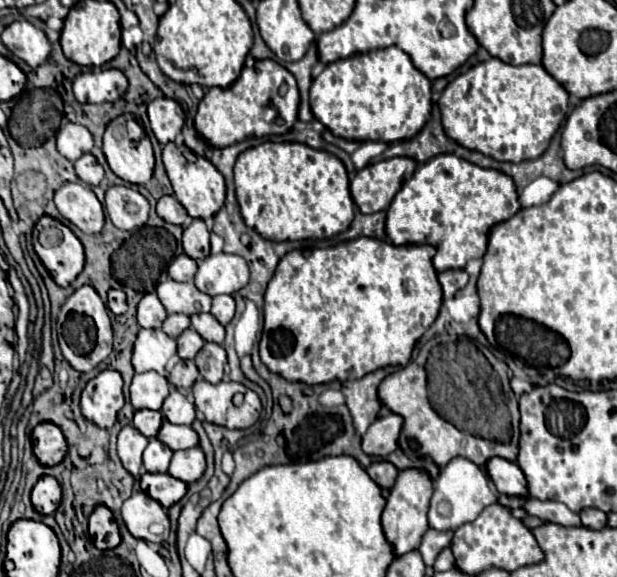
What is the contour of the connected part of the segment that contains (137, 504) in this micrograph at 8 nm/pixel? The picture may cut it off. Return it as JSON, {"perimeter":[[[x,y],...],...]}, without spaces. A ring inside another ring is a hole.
{"perimeter":[[[140,491],[140,493],[134,493],[134,495],[132,495],[132,497],[130,497],[130,499],[126,499],[126,501],[124,501],[124,505],[122,505],[122,519],[124,519],[124,523],[126,523],[126,527],[128,527],[128,531],[130,531],[130,533],[132,533],[132,535],[134,535],[134,537],[136,537],[136,539],[144,539],[144,541],[152,541],[152,543],[161,543],[161,544],[162,544],[162,543],[163,543],[163,542],[164,542],[164,541],[165,541],[165,539],[163,539],[163,538],[162,538],[162,536],[158,536],[158,535],[161,535],[161,534],[162,534],[162,533],[163,533],[163,531],[164,531],[164,528],[165,528],[165,527],[166,527],[166,529],[170,529],[170,523],[169,523],[169,518],[168,518],[168,517],[166,517],[166,513],[164,513],[164,509],[162,509],[162,505],[160,505],[160,503],[158,503],[158,501],[154,501],[154,499],[152,499],[152,497],[148,497],[148,495],[146,495],[146,493],[142,493],[142,491]],[[152,523],[158,523],[158,535],[152,535],[152,533],[150,533],[150,531],[148,531],[148,527],[150,527],[150,525],[152,525]]]}

